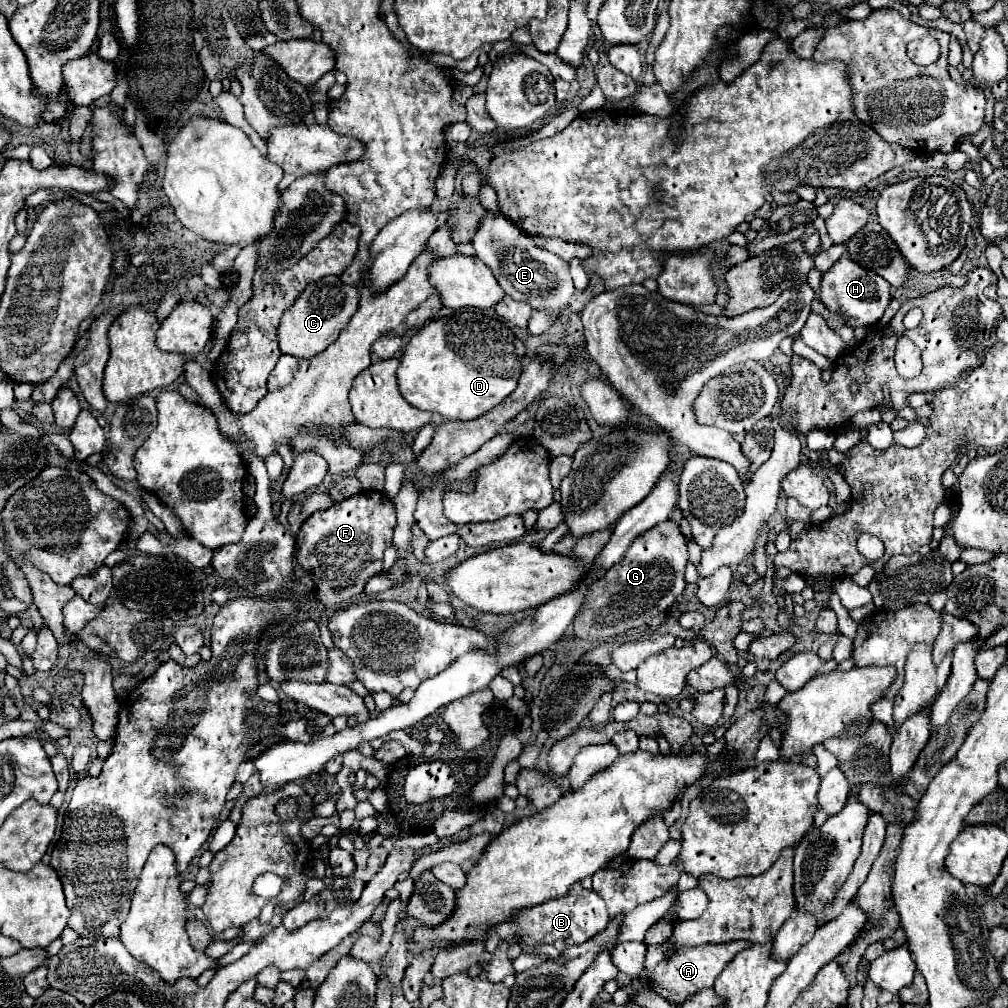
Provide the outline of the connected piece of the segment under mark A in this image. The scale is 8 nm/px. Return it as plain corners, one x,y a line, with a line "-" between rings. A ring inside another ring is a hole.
734,940
734,942
726,942
726,944
702,944
696,948
678,950
670,960
658,962
658,966
654,968
654,972
650,976
650,986
656,990
656,994
666,998
668,1002
682,1004
688,998
692,998
696,992
714,986
714,980
726,968
726,964
732,962
732,958
746,948
750,948
750,942

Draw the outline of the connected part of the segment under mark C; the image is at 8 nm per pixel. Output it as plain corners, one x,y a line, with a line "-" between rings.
324,276
304,288
300,298
290,310
284,312
278,338
282,354
292,354
296,358
312,358
326,346
336,342
338,334
348,326
352,314
358,310
360,292
354,286
346,286
338,276

